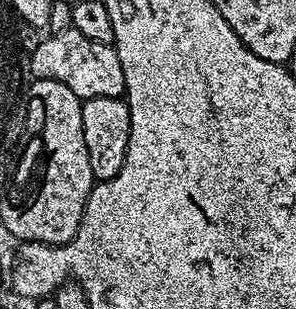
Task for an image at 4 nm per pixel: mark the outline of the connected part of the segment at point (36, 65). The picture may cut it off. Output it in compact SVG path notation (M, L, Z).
M74 29L56 30L39 41L38 47L29 56L31 75L34 78L51 78L76 92L80 99L100 96L123 97L126 93L124 68L120 68L120 56L111 44L88 40L88 36Z

